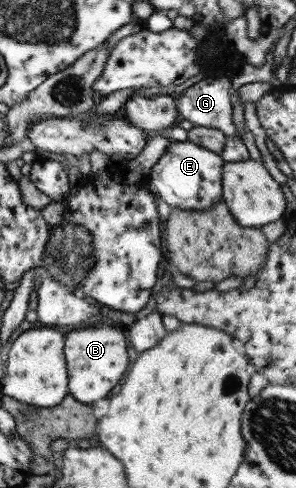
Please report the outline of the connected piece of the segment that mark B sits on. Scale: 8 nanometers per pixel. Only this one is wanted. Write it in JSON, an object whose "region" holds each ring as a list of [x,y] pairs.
{"region":[[[91,324],[87,330],[73,330],[68,332],[64,337],[63,354],[65,357],[67,376],[69,376],[67,382],[67,390],[69,394],[80,402],[81,404],[91,405],[95,400],[101,400],[105,398],[107,393],[125,374],[127,370],[127,364],[129,364],[129,358],[127,357],[127,342],[120,330],[114,330],[111,327],[102,327],[99,325]]]}

